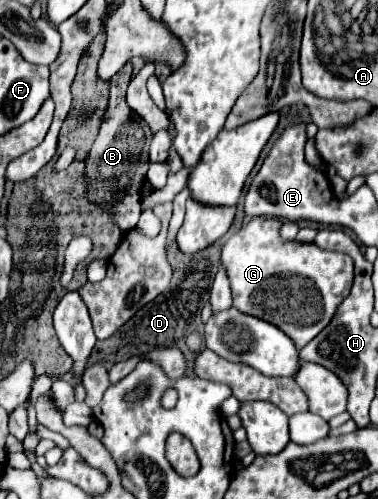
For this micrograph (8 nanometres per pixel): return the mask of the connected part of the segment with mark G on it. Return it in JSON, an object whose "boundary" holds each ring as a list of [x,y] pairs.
{"boundary":[[[264,217],[248,221],[226,241],[222,263],[230,281],[234,307],[240,313],[276,325],[300,349],[330,323],[338,305],[348,297],[354,263],[346,253],[322,251],[312,243],[282,241],[278,235],[280,225],[280,221]]]}

